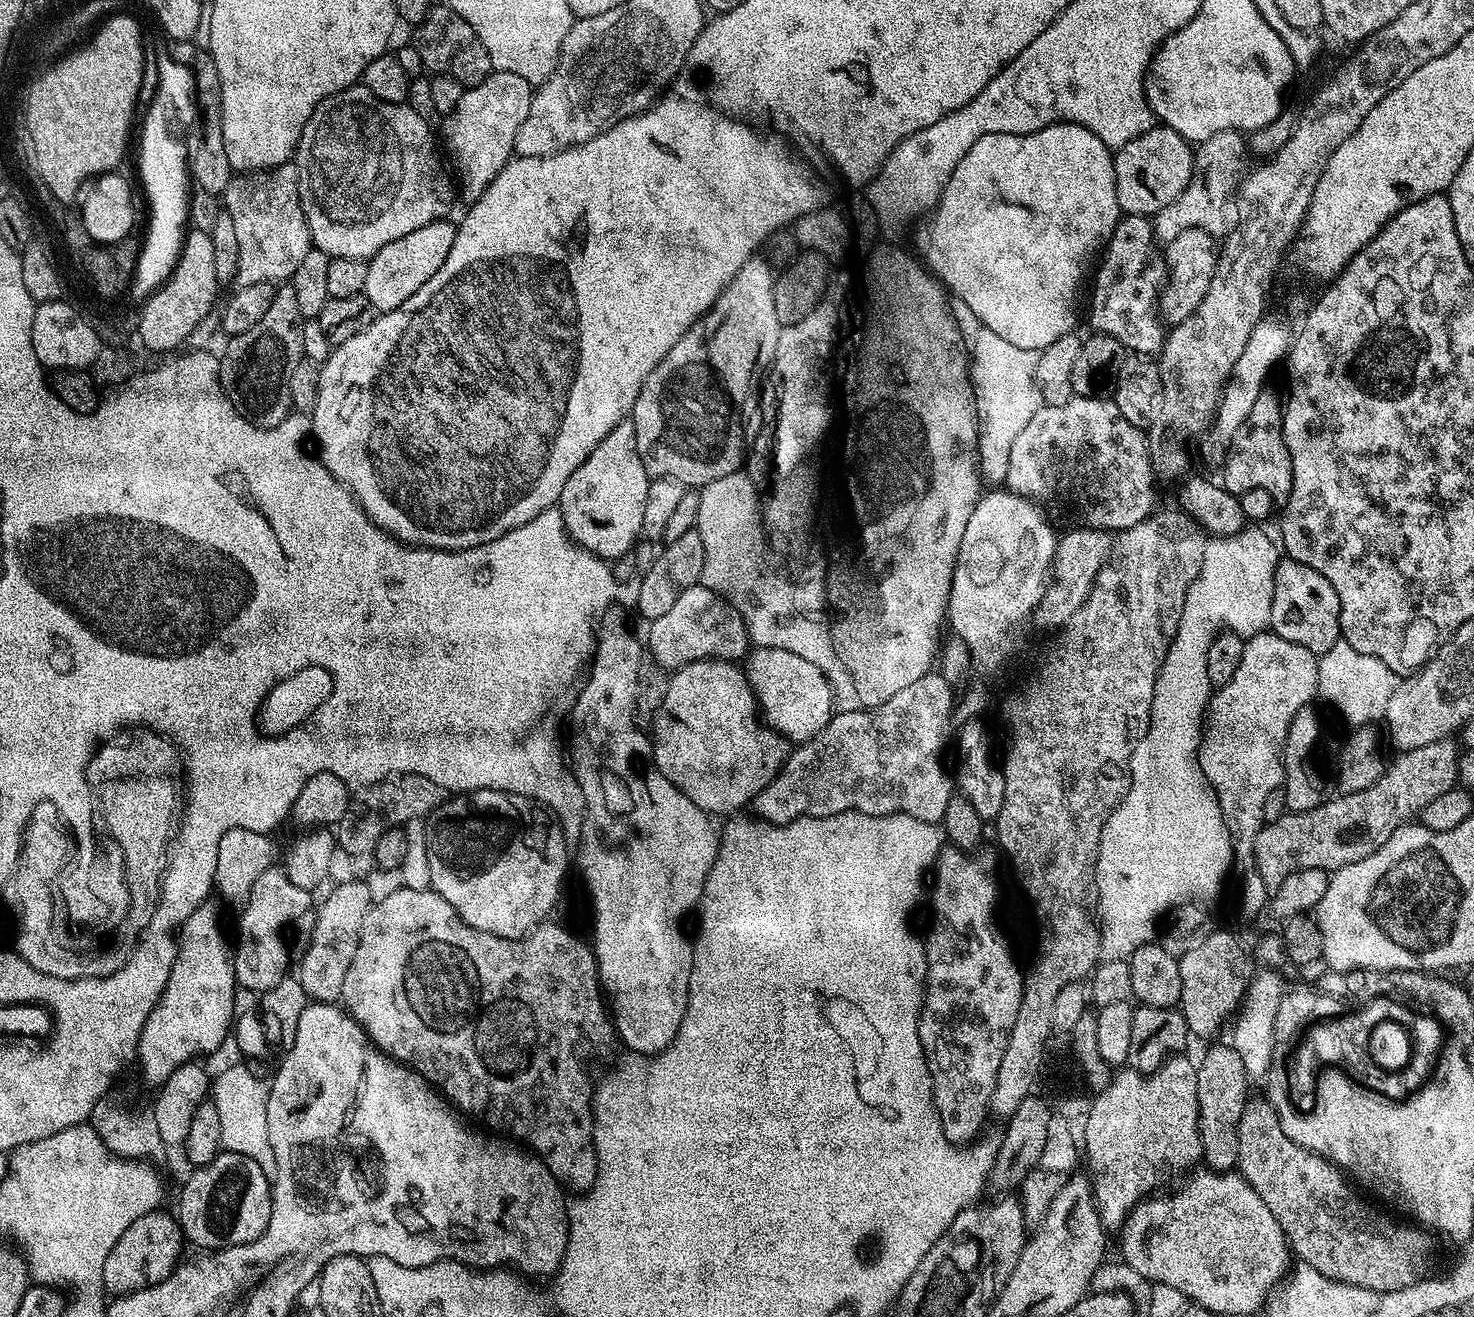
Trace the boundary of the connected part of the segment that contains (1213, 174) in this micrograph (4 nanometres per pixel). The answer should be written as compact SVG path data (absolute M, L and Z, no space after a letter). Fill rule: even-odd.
M1219 132L1218 134L1210 134L1210 138L1199 141L1195 145L1194 155L1196 169L1192 172L1192 181L1188 183L1186 190L1182 190L1182 194L1178 194L1178 198L1174 198L1174 202L1170 202L1170 206L1162 206L1162 210L1157 212L1154 217L1154 235L1157 241L1173 240L1178 238L1178 234L1182 234L1182 230L1190 230L1191 228L1206 230L1217 238L1227 238L1232 232L1234 224L1233 221L1228 221L1227 212L1231 210L1232 200L1234 204L1234 197L1246 175L1244 159L1250 156L1249 145L1241 133Z

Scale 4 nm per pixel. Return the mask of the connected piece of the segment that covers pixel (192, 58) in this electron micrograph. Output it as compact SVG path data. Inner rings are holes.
M177 40L171 45L173 59L192 71L195 80L195 102L199 112L198 120L204 125L200 128L200 141L187 145L187 168L191 183L199 191L209 192L219 197L228 189L233 178L230 158L226 158L226 142L222 142L222 118L220 117L220 99L222 86L218 78L218 66L214 66L214 58L207 47L192 40Z

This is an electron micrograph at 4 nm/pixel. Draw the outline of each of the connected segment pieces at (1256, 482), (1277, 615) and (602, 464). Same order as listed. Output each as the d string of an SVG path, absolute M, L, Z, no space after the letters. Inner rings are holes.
M1271 390L1258 394L1258 402L1254 402L1250 418L1242 422L1232 440L1232 447L1228 449L1228 456L1222 465L1223 472L1222 487L1237 498L1246 490L1261 488L1272 495L1273 501L1287 500L1292 489L1292 459L1282 431L1282 400Z
M1281 559L1276 565L1274 574L1274 602L1272 603L1271 631L1286 638L1286 642L1294 642L1298 646L1306 646L1306 650L1317 654L1330 650L1340 635L1340 603L1338 594L1334 594L1334 586L1318 574L1318 570L1310 570L1297 560Z
M625 422L614 426L598 446L589 451L586 462L570 474L566 486L562 486L562 494L558 497L558 507L564 519L564 528L568 531L569 537L575 540L581 548L592 552L602 560L614 561L619 556L625 556L633 551L642 536L642 513L646 507L646 490L649 482L646 466L642 466L642 458L638 458L636 449L636 435L631 422Z

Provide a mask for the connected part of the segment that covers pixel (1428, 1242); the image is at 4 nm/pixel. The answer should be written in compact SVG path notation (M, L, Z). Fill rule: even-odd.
M1252 1098L1244 1105L1238 1122L1238 1171L1278 1218L1295 1259L1314 1266L1318 1274L1379 1292L1414 1286L1429 1275L1437 1237L1423 1227L1399 1224L1367 1204L1355 1187L1348 1188L1349 1177L1335 1164L1286 1138L1267 1099Z

